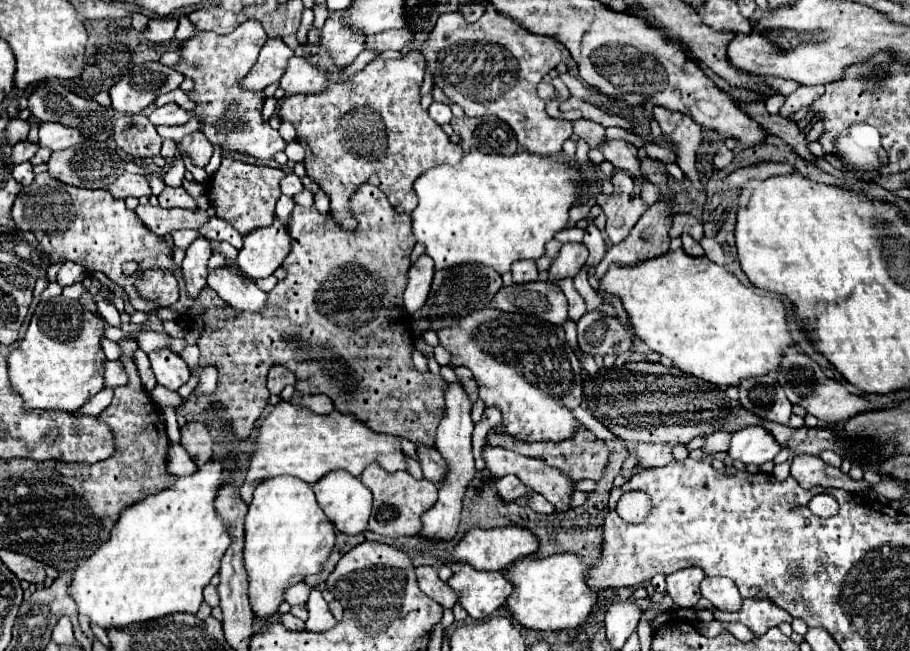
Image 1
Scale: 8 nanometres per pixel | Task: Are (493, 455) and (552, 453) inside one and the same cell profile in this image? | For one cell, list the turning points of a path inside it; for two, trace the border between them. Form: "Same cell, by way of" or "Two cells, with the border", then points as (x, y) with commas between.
Two cells, with the border (487, 443), (490, 443), (492, 446), (503, 446), (524, 456), (543, 459), (546, 464), (561, 469), (566, 476), (569, 476), (574, 481)

